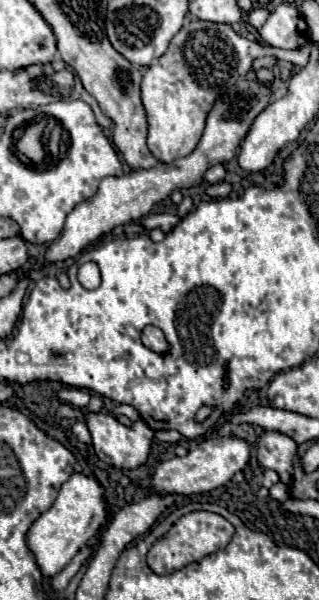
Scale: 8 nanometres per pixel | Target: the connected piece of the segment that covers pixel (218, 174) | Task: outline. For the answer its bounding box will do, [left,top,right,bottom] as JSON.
[205,164,226,184]

